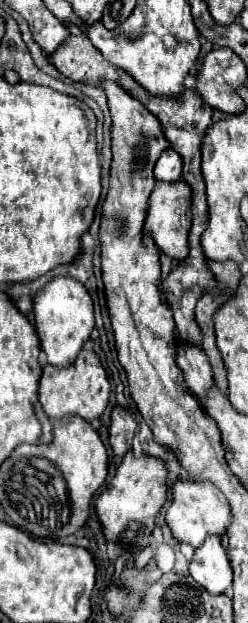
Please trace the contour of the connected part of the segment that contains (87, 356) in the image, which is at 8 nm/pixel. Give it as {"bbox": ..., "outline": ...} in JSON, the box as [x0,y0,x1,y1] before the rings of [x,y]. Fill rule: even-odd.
{"bbox":[40,349,110,423],"outline":[[[82,349],[76,363],[70,367],[54,367],[54,365],[44,365],[42,367],[42,379],[40,379],[40,403],[46,411],[46,415],[56,421],[66,415],[78,415],[86,419],[88,423],[96,421],[104,409],[108,407],[108,397],[110,397],[110,381],[108,373],[102,367],[98,355],[94,351]]]}

